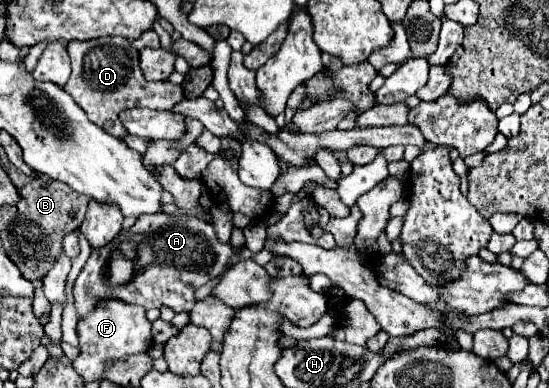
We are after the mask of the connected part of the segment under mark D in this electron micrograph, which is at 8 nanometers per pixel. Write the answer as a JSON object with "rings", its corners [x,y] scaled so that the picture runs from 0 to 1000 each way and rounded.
{"rings":[[[191,95],[166,106],[129,106],[122,116],[129,147],[129,198],[115,229],[158,291],[158,302],[206,353],[228,353],[231,338],[217,312],[217,291],[235,276],[311,281],[333,255],[333,229],[308,209],[275,214],[253,178],[253,131],[228,95]]]}

